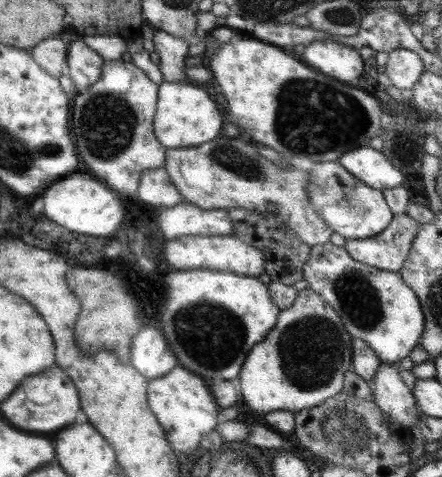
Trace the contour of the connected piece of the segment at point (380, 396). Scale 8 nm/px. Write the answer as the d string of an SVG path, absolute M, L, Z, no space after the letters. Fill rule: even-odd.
M380 361L380 368L371 379L370 387L374 404L379 410L393 418L403 429L409 430L420 412L416 415L415 398L398 376L396 366Z

